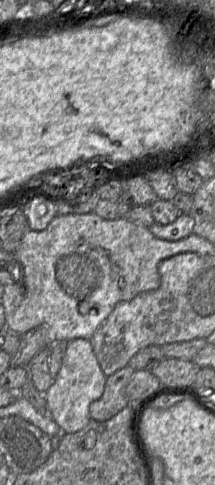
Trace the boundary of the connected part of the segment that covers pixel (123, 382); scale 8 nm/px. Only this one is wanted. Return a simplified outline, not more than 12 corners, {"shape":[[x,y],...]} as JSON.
{"shape":[[127,365],[107,377],[103,394],[89,407],[91,420],[109,420],[131,405]]}

